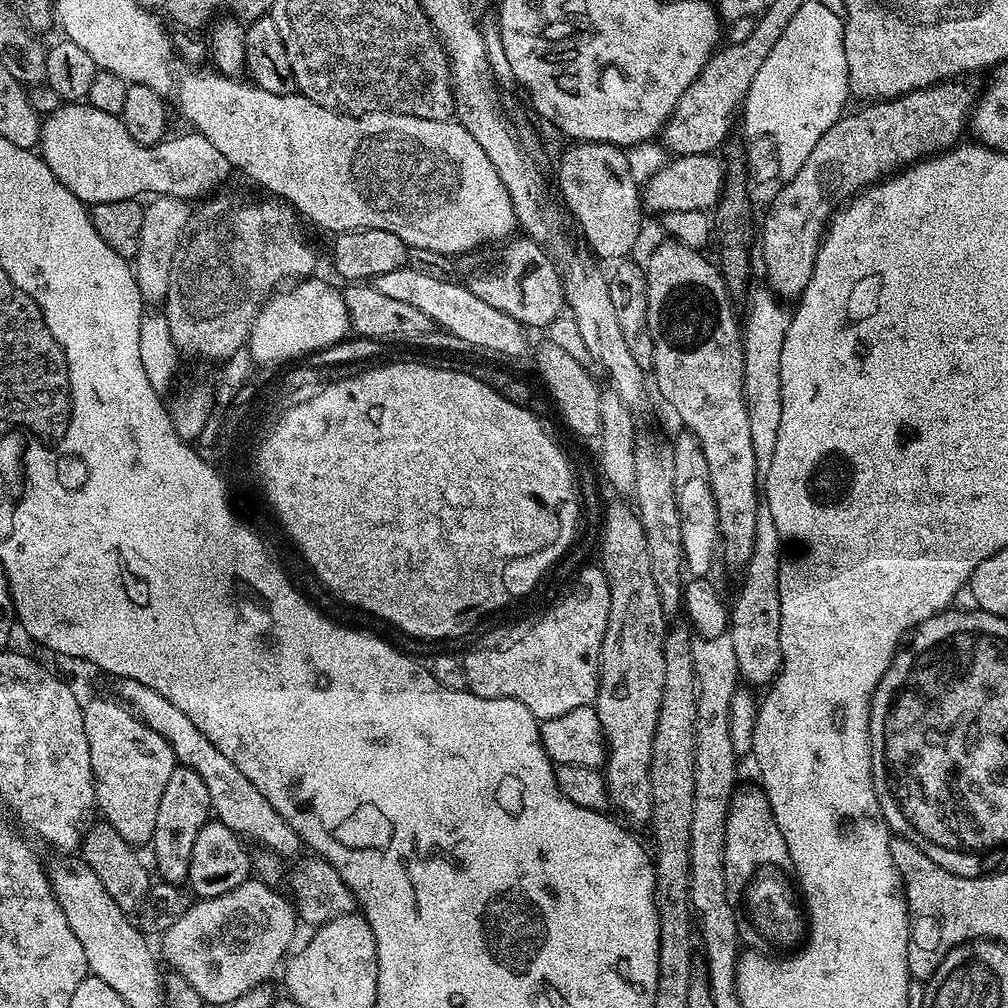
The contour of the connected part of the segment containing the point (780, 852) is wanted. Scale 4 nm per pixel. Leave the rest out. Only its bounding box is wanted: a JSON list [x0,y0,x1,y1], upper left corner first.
[724,783,792,902]

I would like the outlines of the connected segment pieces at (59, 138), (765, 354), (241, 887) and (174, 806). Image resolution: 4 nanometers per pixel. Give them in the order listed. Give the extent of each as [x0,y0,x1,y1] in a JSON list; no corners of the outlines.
[[40,102,232,205],[742,286,790,477],[158,880,298,1006],[150,766,213,885]]

